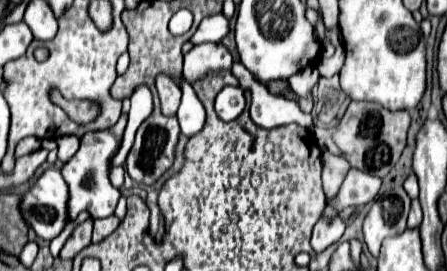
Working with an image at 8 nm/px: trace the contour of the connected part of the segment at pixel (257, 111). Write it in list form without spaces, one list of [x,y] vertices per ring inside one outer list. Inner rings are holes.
[[[234,63],[232,73],[238,77],[240,87],[248,87],[252,91],[250,117],[256,125],[260,125],[260,127],[278,127],[278,125],[298,123],[306,129],[312,127],[310,115],[304,113],[296,101],[270,95],[266,85],[256,83],[256,79],[252,79],[252,75],[248,75],[248,71],[242,67],[242,63]]]

